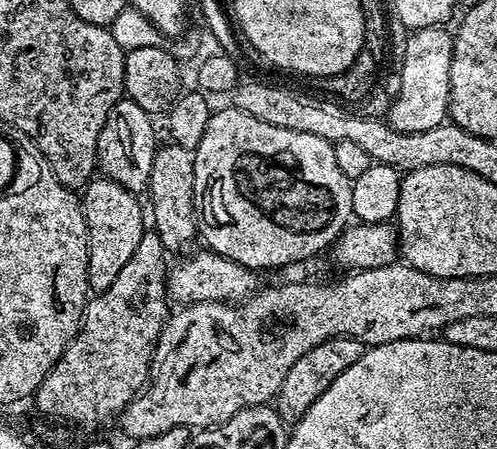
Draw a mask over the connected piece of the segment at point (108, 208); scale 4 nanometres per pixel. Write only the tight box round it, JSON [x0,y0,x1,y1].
[82,178,146,293]

